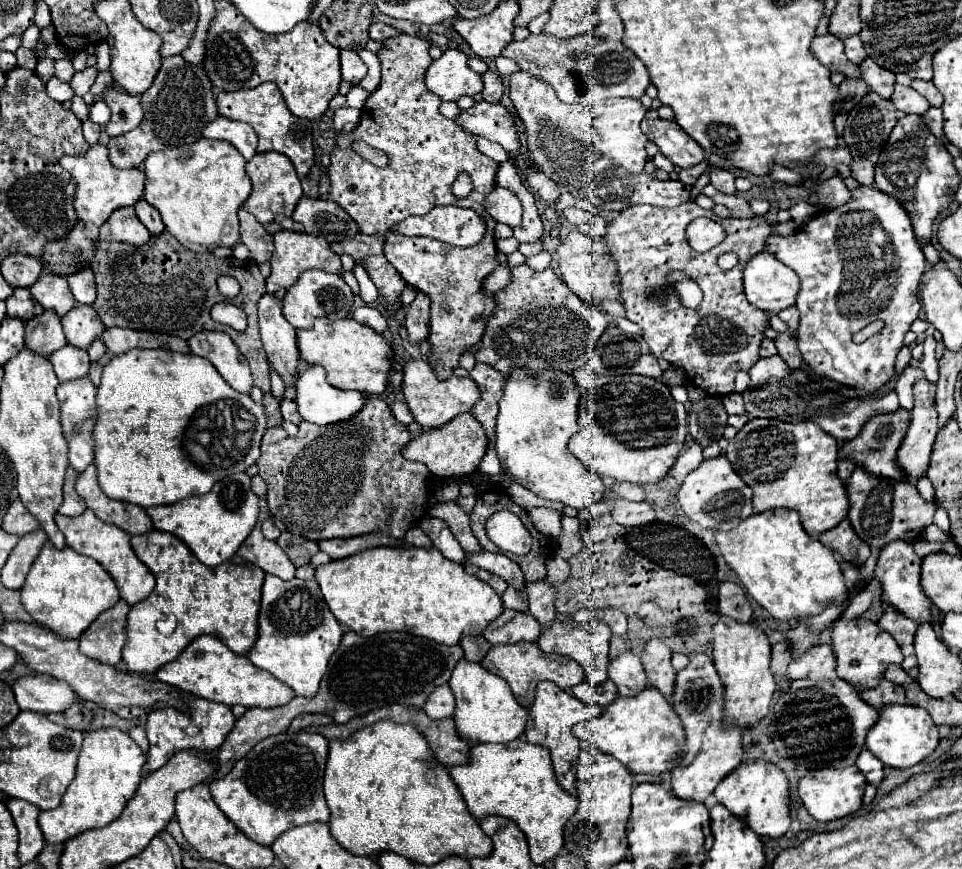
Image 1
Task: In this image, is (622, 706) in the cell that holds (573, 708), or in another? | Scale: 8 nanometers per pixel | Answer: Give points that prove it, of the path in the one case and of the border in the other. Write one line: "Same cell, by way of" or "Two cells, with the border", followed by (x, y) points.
Two cells, with the border (581, 740), (572, 733), (572, 727), (597, 717), (602, 712), (602, 708)

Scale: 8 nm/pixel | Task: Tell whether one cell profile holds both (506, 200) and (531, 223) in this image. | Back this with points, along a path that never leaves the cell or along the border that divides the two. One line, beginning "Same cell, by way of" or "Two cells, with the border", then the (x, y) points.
Two cells, with the border (513, 228), (520, 225), (523, 217), (523, 207), (514, 189)

